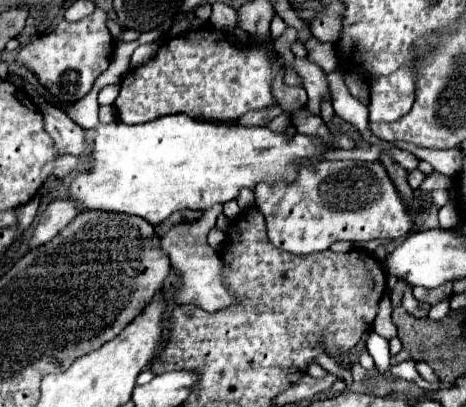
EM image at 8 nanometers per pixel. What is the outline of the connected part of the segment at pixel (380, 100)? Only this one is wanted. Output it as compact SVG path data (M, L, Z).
M397 69L387 77L379 77L371 87L371 103L369 103L369 121L397 121L409 113L415 101L415 81L409 69Z

